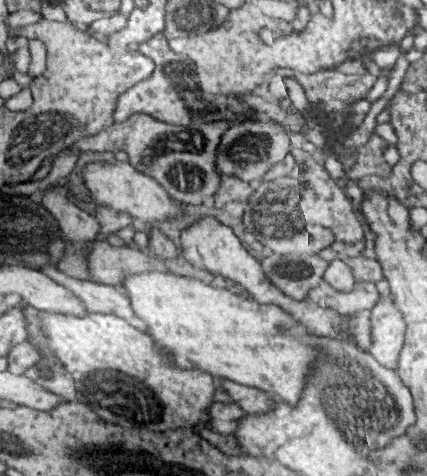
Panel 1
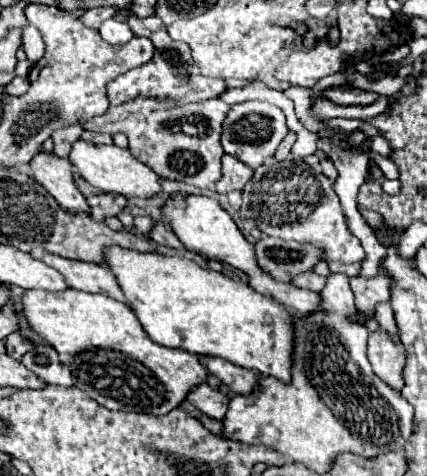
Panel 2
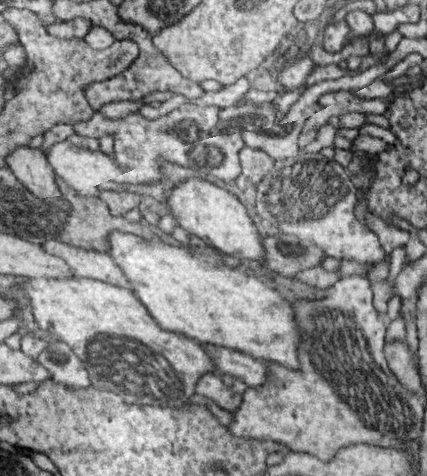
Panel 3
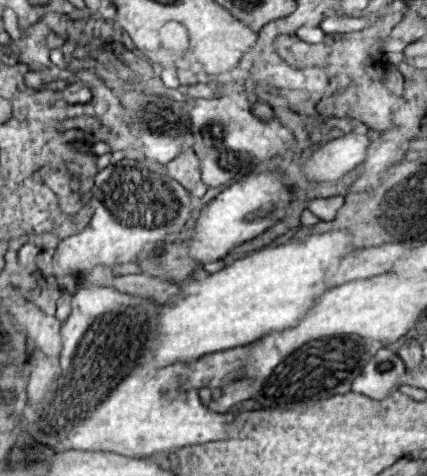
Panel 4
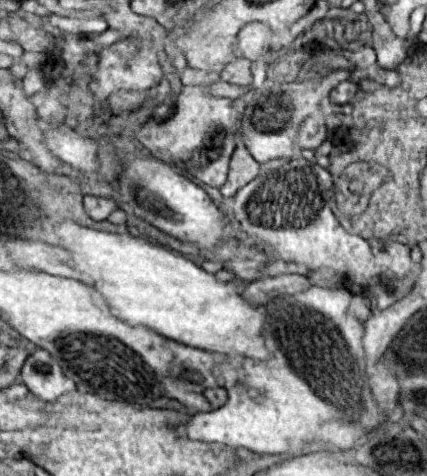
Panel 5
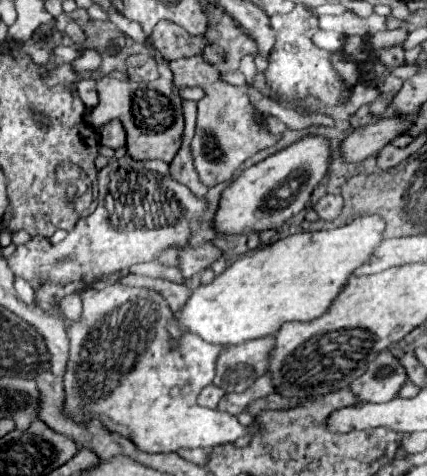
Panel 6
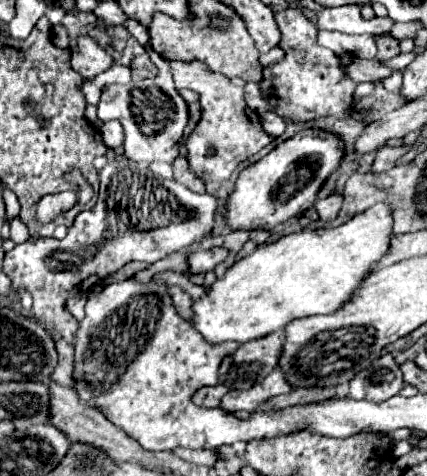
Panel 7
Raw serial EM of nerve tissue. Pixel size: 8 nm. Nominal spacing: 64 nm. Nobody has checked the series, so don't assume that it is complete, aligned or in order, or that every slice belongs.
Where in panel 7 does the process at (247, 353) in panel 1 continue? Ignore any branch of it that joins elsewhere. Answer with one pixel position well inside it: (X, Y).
(309, 273)

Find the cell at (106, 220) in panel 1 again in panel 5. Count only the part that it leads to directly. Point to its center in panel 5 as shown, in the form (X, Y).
(97, 209)

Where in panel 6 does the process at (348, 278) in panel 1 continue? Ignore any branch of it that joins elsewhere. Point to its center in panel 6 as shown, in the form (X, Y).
(154, 404)

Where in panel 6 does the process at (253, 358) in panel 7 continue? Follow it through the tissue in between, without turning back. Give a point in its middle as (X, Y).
(235, 369)

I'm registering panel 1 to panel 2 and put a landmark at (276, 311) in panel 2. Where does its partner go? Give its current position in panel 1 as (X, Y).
(279, 327)

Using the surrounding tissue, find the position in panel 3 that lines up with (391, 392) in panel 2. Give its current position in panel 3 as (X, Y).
(408, 387)

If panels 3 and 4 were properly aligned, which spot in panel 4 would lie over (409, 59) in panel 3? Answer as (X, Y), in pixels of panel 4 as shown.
(0, 54)

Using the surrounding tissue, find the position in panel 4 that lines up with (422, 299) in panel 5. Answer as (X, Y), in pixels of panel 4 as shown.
(4, 299)

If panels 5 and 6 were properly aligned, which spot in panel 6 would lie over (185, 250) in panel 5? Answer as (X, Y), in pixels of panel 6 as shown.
(241, 250)

